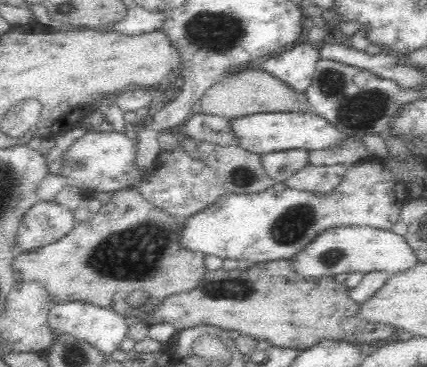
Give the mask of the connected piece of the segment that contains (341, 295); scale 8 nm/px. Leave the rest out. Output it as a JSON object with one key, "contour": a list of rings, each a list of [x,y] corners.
{"contour":[[[290,259],[264,261],[253,264],[253,266],[251,267],[245,266],[243,267],[243,269],[241,269],[241,267],[237,267],[233,270],[228,271],[223,270],[222,268],[220,268],[219,270],[209,270],[208,273],[205,274],[205,277],[203,281],[201,281],[201,285],[199,285],[199,287],[195,287],[195,289],[192,289],[188,292],[172,295],[171,297],[169,297],[169,299],[165,299],[165,301],[161,303],[159,311],[155,311],[155,313],[153,313],[153,315],[151,315],[149,319],[144,320],[144,323],[146,325],[151,325],[157,322],[170,323],[175,329],[177,329],[177,331],[181,331],[189,327],[200,326],[201,324],[217,325],[217,327],[221,327],[229,331],[238,331],[240,335],[252,337],[257,341],[261,339],[268,341],[269,345],[272,345],[271,347],[273,348],[291,348],[297,351],[311,347],[312,345],[321,343],[325,340],[347,341],[347,343],[351,343],[351,345],[367,345],[369,341],[367,341],[367,339],[365,339],[363,335],[367,333],[367,329],[369,329],[369,333],[371,333],[371,327],[375,327],[375,325],[373,325],[373,323],[369,323],[369,321],[367,321],[367,318],[361,316],[360,311],[362,303],[354,301],[349,296],[349,291],[351,291],[349,285],[347,285],[345,281],[341,283],[335,282],[334,276],[315,278],[299,274],[296,268],[293,267],[293,261]]]}

